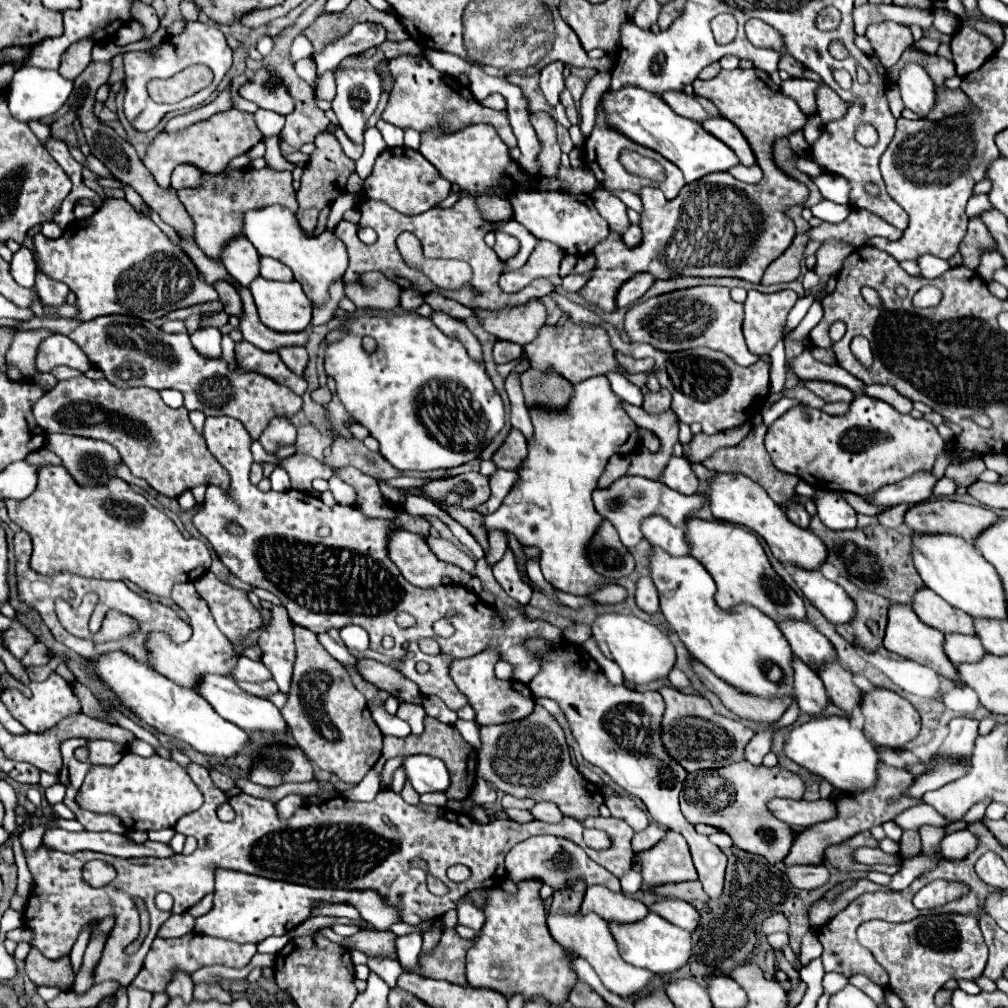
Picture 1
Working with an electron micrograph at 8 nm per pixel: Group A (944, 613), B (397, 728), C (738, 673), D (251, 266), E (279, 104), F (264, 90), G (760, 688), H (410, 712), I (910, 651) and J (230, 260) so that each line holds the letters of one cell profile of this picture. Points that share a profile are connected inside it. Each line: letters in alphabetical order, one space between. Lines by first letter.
A
B
C G
D J
E F
H
I

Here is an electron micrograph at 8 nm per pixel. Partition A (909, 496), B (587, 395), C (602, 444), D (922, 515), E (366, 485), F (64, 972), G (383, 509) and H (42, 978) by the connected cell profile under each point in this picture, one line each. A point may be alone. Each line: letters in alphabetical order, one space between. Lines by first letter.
A
B C
D
E G
F H

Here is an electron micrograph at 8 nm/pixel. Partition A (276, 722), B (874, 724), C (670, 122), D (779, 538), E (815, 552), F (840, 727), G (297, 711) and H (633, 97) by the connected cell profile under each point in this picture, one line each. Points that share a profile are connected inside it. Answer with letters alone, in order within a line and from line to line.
A
B
C H
D E
F
G

